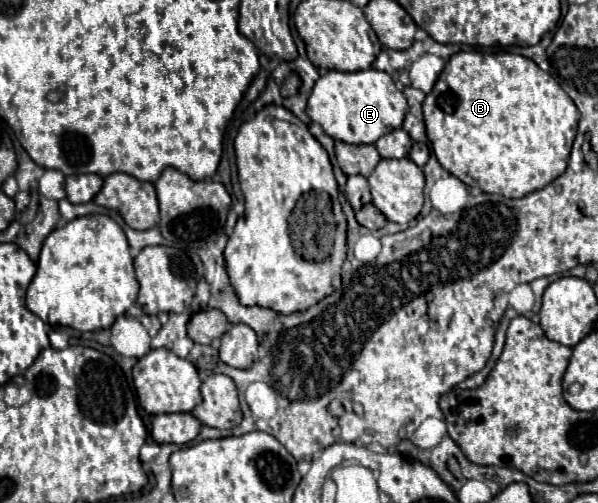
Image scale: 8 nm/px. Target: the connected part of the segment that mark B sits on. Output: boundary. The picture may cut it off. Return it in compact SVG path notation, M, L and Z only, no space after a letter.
M480 50L460 51L454 54L440 78L436 80L432 92L426 96L424 100L424 122L426 122L426 136L432 142L432 150L438 158L438 162L456 178L460 178L466 186L478 186L488 194L500 194L506 198L522 198L534 190L544 188L546 184L550 184L552 180L556 180L564 170L566 170L566 162L568 162L568 154L572 150L572 142L576 136L576 128L578 128L578 118L580 112L576 108L576 104L572 102L572 98L560 88L560 84L544 70L540 70L530 58L524 58L520 54L510 54L510 52L480 52Z

